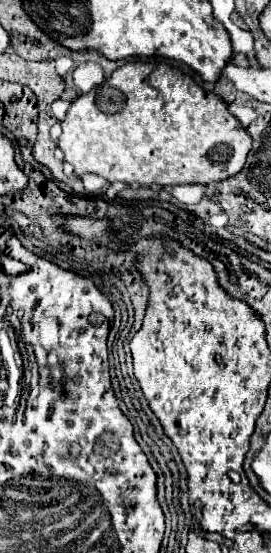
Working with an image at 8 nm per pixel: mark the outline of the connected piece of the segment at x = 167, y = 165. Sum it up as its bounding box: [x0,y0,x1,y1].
[57,62,251,186]

